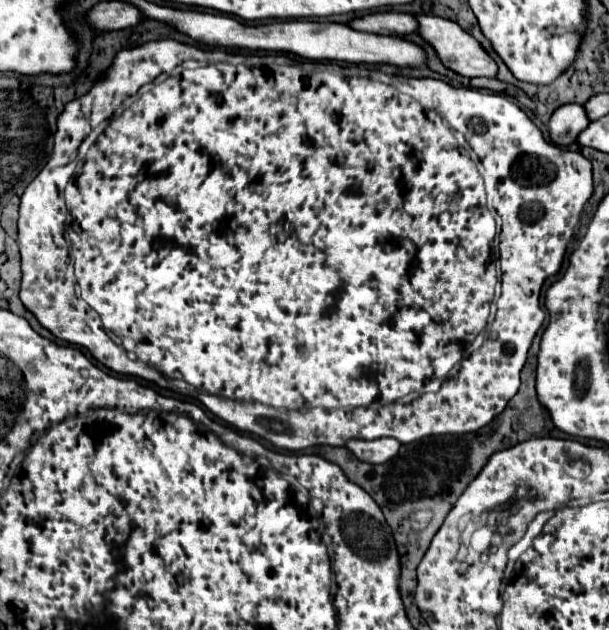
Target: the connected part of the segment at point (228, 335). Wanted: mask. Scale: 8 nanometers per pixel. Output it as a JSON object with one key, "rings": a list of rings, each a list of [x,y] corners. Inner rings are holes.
{"rings":[[[162,39],[157,40],[157,42],[147,42],[143,46],[137,46],[133,50],[121,50],[111,66],[111,70],[107,72],[107,78],[103,82],[97,82],[89,94],[85,94],[83,98],[77,98],[73,102],[69,102],[63,110],[63,114],[59,116],[57,120],[57,134],[55,134],[55,148],[53,148],[53,154],[47,162],[47,166],[39,172],[39,176],[27,186],[27,190],[23,192],[21,196],[21,206],[19,206],[19,222],[17,222],[17,228],[19,228],[19,236],[17,236],[17,244],[19,244],[19,254],[21,254],[21,290],[19,290],[19,298],[21,302],[25,304],[25,308],[29,308],[29,312],[35,314],[35,318],[39,320],[39,324],[43,328],[47,328],[53,336],[57,336],[59,340],[65,340],[69,344],[75,344],[75,346],[83,346],[87,348],[93,358],[97,362],[101,362],[103,366],[107,366],[109,370],[117,372],[117,374],[129,374],[129,376],[137,376],[137,378],[143,378],[147,382],[153,382],[157,384],[159,388],[173,388],[173,384],[167,384],[167,378],[169,376],[175,376],[175,378],[181,378],[183,382],[187,382],[189,386],[197,388],[199,392],[207,392],[207,396],[195,396],[209,412],[213,412],[217,418],[221,418],[223,422],[227,422],[229,426],[233,426],[235,430],[239,432],[249,432],[249,434],[255,434],[267,442],[271,442],[275,448],[281,448],[281,450],[289,450],[289,452],[297,452],[297,450],[305,450],[309,446],[319,446],[319,444],[329,444],[329,446],[343,446],[347,440],[351,438],[363,438],[363,440],[375,440],[375,438],[383,438],[383,436],[391,436],[395,440],[399,440],[401,444],[409,444],[409,442],[415,442],[419,438],[425,438],[425,436],[435,436],[435,434],[467,434],[467,432],[477,432],[479,428],[487,426],[497,414],[501,414],[507,406],[507,402],[515,396],[515,392],[519,390],[519,372],[527,360],[527,350],[537,334],[537,330],[543,326],[543,320],[545,320],[545,312],[539,304],[539,296],[541,296],[541,288],[543,288],[543,282],[549,278],[549,276],[555,276],[559,270],[561,270],[561,264],[563,264],[563,258],[565,258],[565,252],[567,252],[567,244],[569,240],[573,238],[575,234],[575,226],[579,224],[579,216],[581,216],[581,210],[585,206],[585,202],[591,198],[593,194],[593,182],[591,182],[591,162],[579,154],[579,152],[571,152],[571,150],[563,150],[561,146],[555,146],[552,142],[543,138],[541,130],[529,120],[529,116],[519,108],[515,106],[511,100],[507,100],[505,96],[499,96],[499,94],[487,94],[487,92],[481,92],[481,90],[475,90],[470,86],[468,87],[454,87],[442,80],[435,78],[407,78],[401,75],[389,75],[378,69],[372,69],[372,77],[367,76],[345,76],[345,74],[333,74],[333,72],[325,72],[325,70],[319,70],[319,68],[311,68],[311,64],[307,64],[307,68],[299,68],[299,66],[293,66],[293,64],[271,64],[271,66],[255,66],[255,68],[249,68],[245,64],[239,64],[239,66],[233,66],[233,64],[227,64],[227,62],[211,62],[207,64],[205,60],[209,60],[213,52],[211,50],[206,50],[202,47],[197,47],[190,44],[185,44],[181,42],[175,42],[173,39]],[[164,74],[163,82],[159,84],[153,84],[151,90],[147,90],[139,100],[135,100],[129,108],[125,108],[123,114],[113,114],[125,98],[129,96],[135,96],[137,90],[145,84],[151,84],[157,76]],[[109,120],[109,126],[103,134],[98,133],[99,129],[93,130],[95,126],[99,126],[101,122]],[[65,235],[69,236],[71,240],[71,248],[73,248],[73,264],[74,269],[69,269],[71,264],[71,254],[69,254],[69,248],[67,248],[67,240],[65,240]],[[501,248],[501,270],[499,257],[493,254],[499,251]],[[501,282],[501,298],[497,300],[497,316],[495,320],[487,326],[485,330],[485,340],[483,340],[483,346],[473,352],[469,358],[461,360],[463,356],[463,348],[467,344],[471,344],[475,340],[475,336],[483,330],[483,326],[487,324],[487,316],[489,316],[489,304],[493,300],[493,294],[495,294],[495,285]],[[109,334],[115,334],[121,338],[121,346],[117,346]],[[127,352],[135,352],[137,360],[141,362],[147,362],[151,366],[155,366],[157,370],[129,370],[127,362]],[[461,360],[461,366],[459,370],[453,370],[451,378],[447,378],[439,392],[427,392],[427,394],[421,394],[419,398],[411,400],[409,404],[397,404],[395,400],[411,394],[411,392],[419,392],[423,388],[423,384],[427,380],[433,380],[433,378],[443,378],[443,372],[445,376],[451,372],[451,368]],[[419,362],[435,362],[435,364],[441,364],[441,370],[437,366],[437,370],[419,370]]]}

